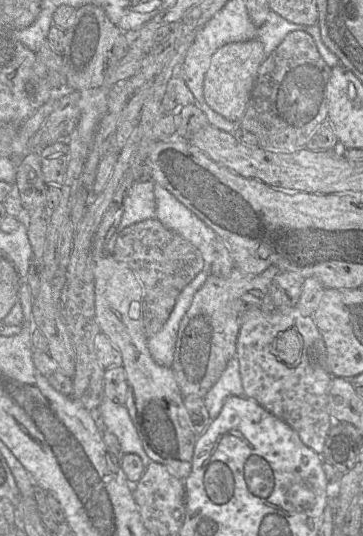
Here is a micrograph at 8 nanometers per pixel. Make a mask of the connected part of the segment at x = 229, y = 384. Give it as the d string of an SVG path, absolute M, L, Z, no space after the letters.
M236 357L228 362L221 377L203 398L210 420L214 420L219 415L224 401L232 395L244 396L239 362Z

